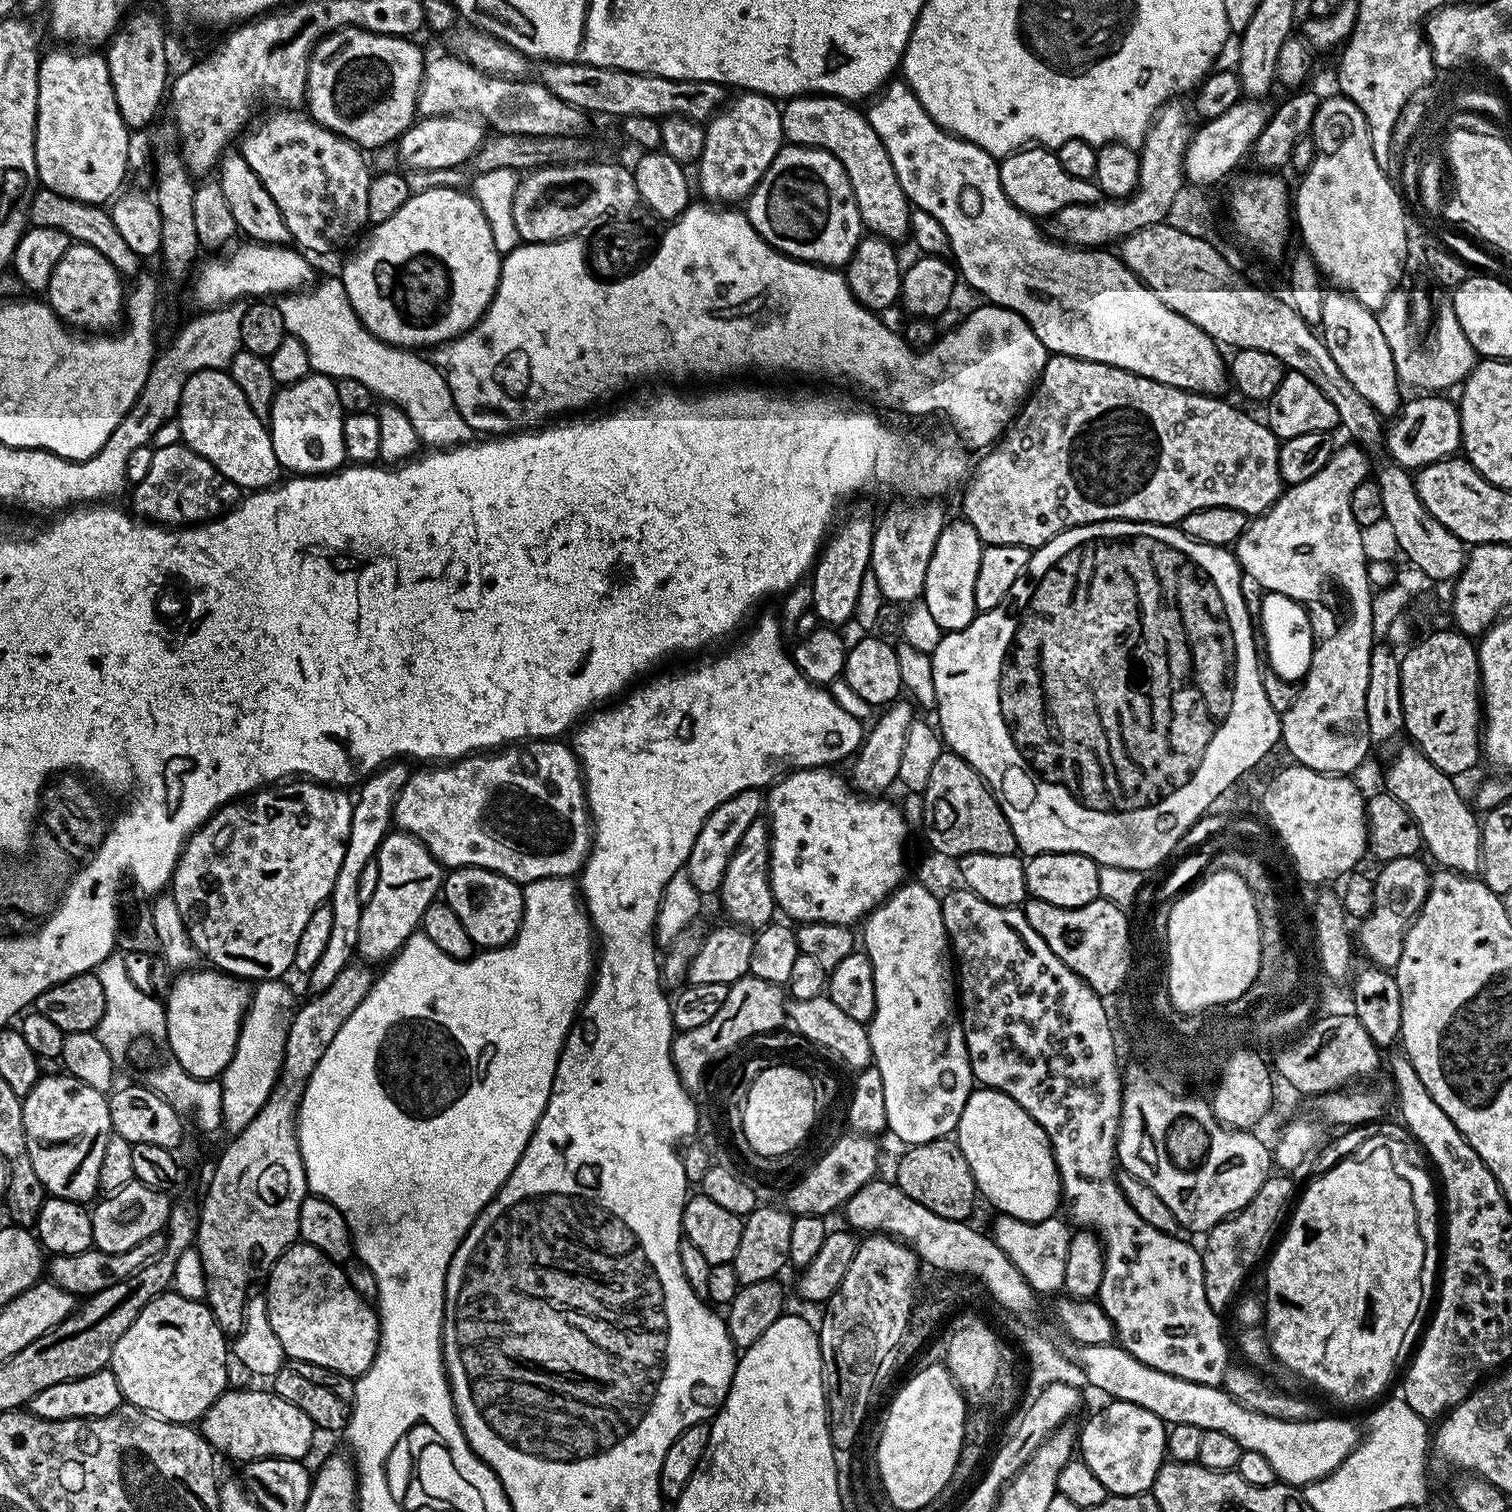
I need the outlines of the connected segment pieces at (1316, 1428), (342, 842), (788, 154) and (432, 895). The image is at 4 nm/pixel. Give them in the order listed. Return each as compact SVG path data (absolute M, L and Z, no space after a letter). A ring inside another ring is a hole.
M1113 1342L1102 1346L1086 1346L1085 1344L1069 1343L1063 1347L1063 1353L1075 1360L1085 1371L1086 1378L1092 1388L1105 1392L1112 1400L1130 1402L1134 1406L1142 1406L1142 1410L1150 1410L1165 1425L1185 1424L1198 1426L1204 1430L1222 1430L1222 1434L1230 1434L1234 1442L1245 1452L1257 1452L1274 1466L1277 1481L1293 1486L1305 1486L1325 1476L1331 1475L1341 1462L1360 1443L1361 1433L1356 1433L1356 1428L1348 1420L1303 1420L1302 1422L1282 1422L1278 1418L1266 1418L1266 1414L1254 1414L1254 1410L1246 1410L1246 1406L1238 1406L1238 1402L1223 1387L1214 1384L1199 1384L1190 1382L1186 1378L1178 1378L1174 1374L1166 1374L1162 1370L1154 1370L1154 1366L1146 1366L1134 1358L1119 1343Z
M292 778L287 782L277 782L251 793L247 798L240 798L224 805L201 828L196 829L189 836L180 852L180 857L176 860L176 868L172 872L170 895L177 903L182 922L185 923L194 946L205 961L209 960L212 963L209 965L245 982L279 981L280 976L293 971L292 963L294 950L298 950L298 938L302 938L302 930L306 930L306 922L310 922L310 914L314 914L314 910L318 910L332 895L339 866L342 864L343 855L346 854L354 800L351 795L348 797L344 792L347 791L307 778Z
M785 146L770 162L766 174L758 182L758 186L746 201L748 220L758 230L758 234L772 248L784 252L795 260L805 260L808 264L819 264L825 268L839 269L847 265L848 259L854 254L857 242L862 239L860 211L850 186L850 178L834 158L821 148L803 146Z
M399 830L389 831L384 837L374 863L378 866L378 886L374 886L370 902L363 904L356 950L361 961L388 962L418 931L426 906L441 895L446 872L421 840L415 840L407 832Z

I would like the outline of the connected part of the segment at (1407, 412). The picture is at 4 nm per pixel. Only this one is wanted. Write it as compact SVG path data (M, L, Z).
M1420 394L1417 400L1403 405L1402 411L1387 425L1386 452L1401 468L1419 470L1439 460L1455 457L1461 451L1462 426L1460 425L1460 410L1455 399L1447 400L1444 394Z

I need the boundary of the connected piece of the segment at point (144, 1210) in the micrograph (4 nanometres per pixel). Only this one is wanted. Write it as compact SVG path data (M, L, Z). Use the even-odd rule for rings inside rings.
M139 1182L122 1186L122 1190L105 1195L104 1201L92 1213L92 1243L101 1252L125 1252L142 1238L150 1238L150 1234L161 1231L168 1223L170 1200L159 1188L151 1188Z

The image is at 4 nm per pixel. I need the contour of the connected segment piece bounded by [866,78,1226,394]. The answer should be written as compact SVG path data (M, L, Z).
M896 78L885 84L868 106L866 115L870 126L874 126L874 134L878 134L878 138L882 138L882 146L886 146L886 154L890 154L890 162L894 162L894 174L898 174L898 182L902 182L902 190L919 211L933 216L942 226L942 230L946 230L950 256L962 277L963 283L965 280L974 291L981 292L987 303L997 304L999 308L1014 310L1027 322L1030 330L1034 330L1034 334L1038 334L1042 346L1046 346L1049 353L1058 356L1073 356L1079 360L1089 360L1099 364L1109 364L1115 368L1121 368L1127 372L1133 372L1175 388L1186 388L1189 392L1219 393L1219 388L1226 384L1226 360L1225 357L1224 360L1220 357L1221 345L1208 337L1198 326L1194 326L1194 322L1190 322L1186 318L1182 318L1182 314L1170 310L1170 306L1166 306L1166 302L1162 302L1162 298L1158 298L1158 294L1154 294L1154 290L1147 288L1120 261L1117 255L1112 253L1111 256L1108 250L1073 250L1067 243L1057 242L1055 239L1052 239L1053 241L1047 240L1046 237L1040 236L1040 228L1036 225L1039 223L1027 212L1014 207L1010 202L1010 198L1006 198L1000 181L1000 166L997 157L991 156L989 152L982 150L976 144L971 144L969 140L961 140L959 136L954 136L951 132L946 132L938 127L934 122L934 118L930 118L930 114L926 114L922 102L918 102L914 90L910 90L910 86L904 83L903 79Z

